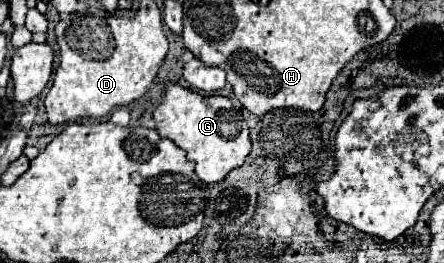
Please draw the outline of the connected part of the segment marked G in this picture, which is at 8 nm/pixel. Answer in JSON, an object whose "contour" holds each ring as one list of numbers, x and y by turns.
{"contour":[[172,83,166,87,166,101,160,103,154,111,154,123,162,137,172,139,188,153,188,159,196,165,196,175,204,183,222,181,232,169,242,167,250,153,248,125,228,97,202,97,196,91]]}

